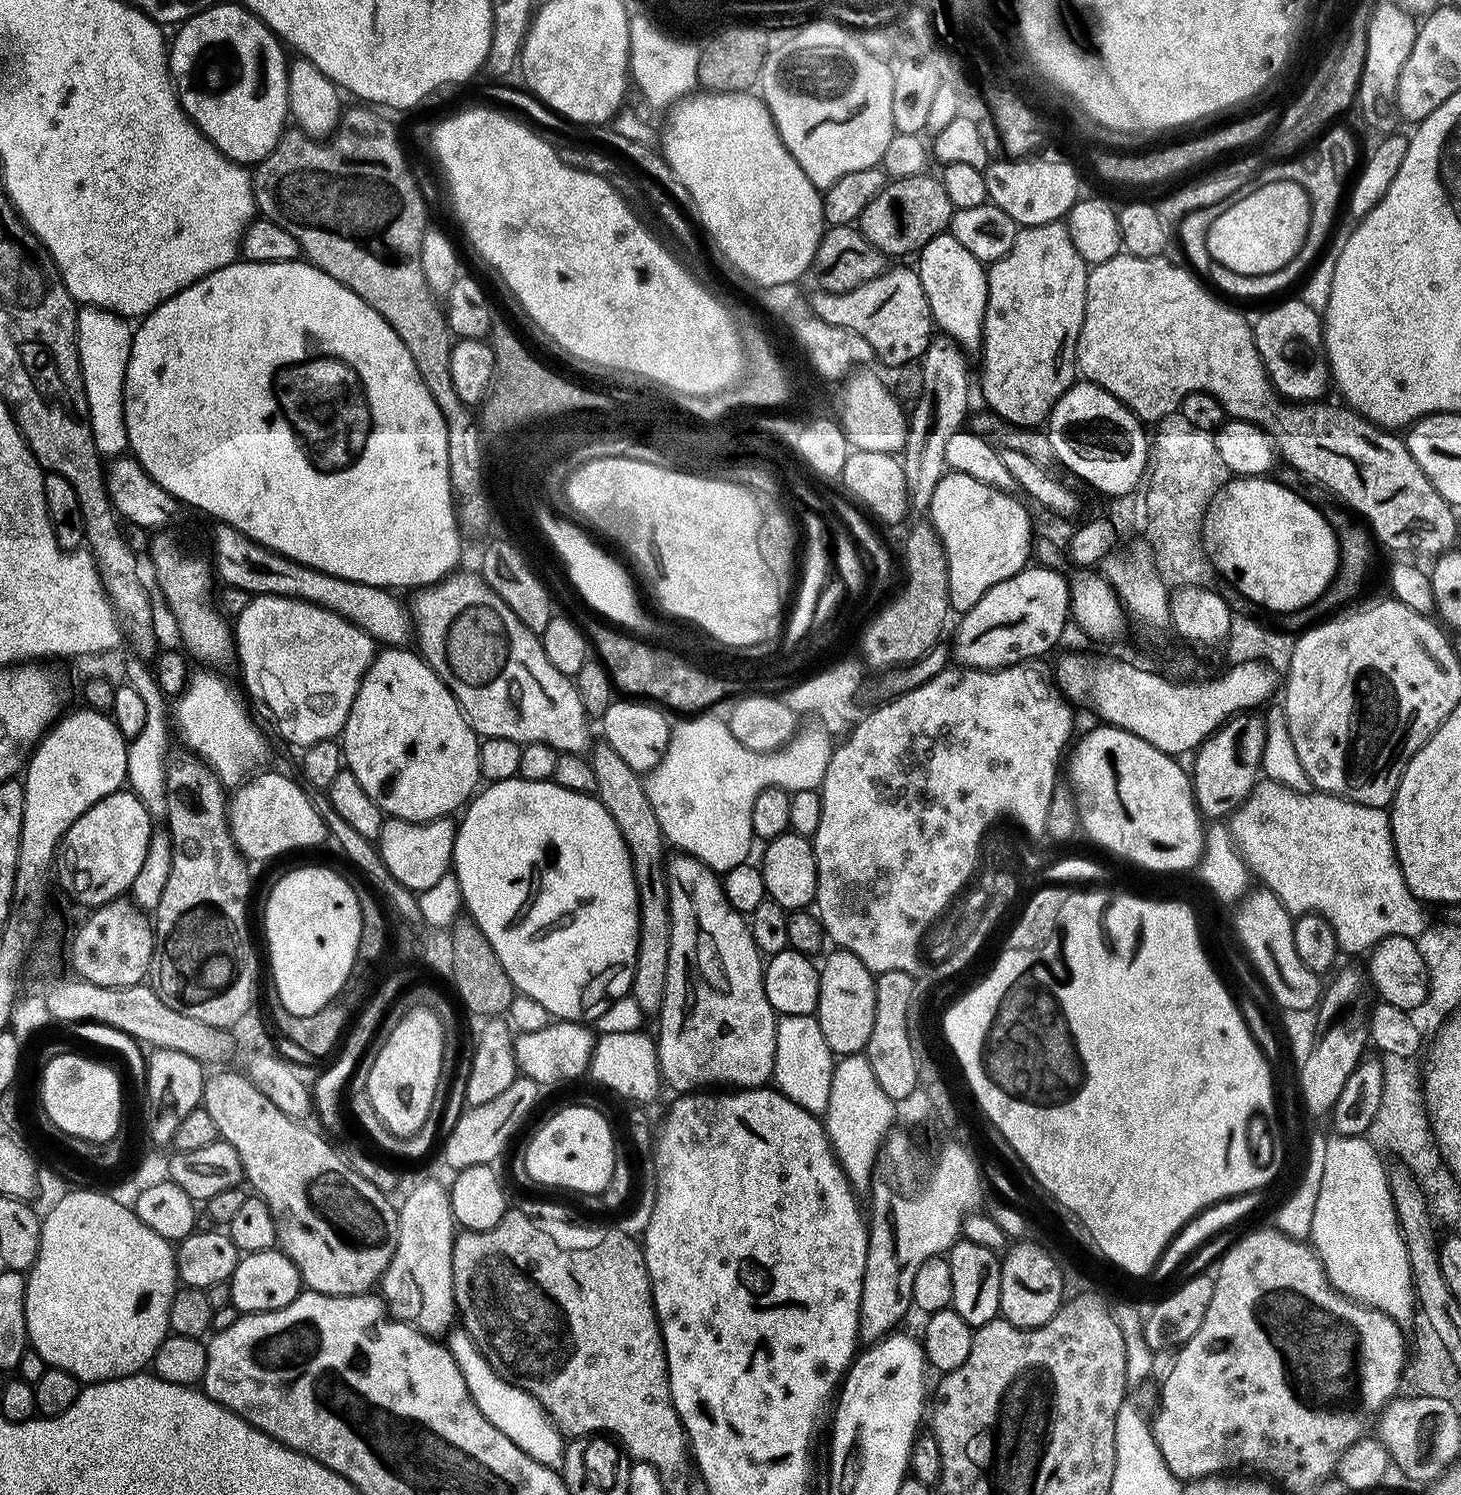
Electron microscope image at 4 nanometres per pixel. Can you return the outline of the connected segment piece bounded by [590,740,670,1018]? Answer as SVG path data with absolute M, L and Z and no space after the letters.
M598 740L591 745L590 759L596 783L594 795L602 802L602 806L606 806L610 818L614 818L614 826L618 826L618 834L622 834L626 842L626 850L630 854L634 870L640 903L640 929L630 995L634 1002L638 1002L645 1017L652 1018L659 1013L662 1006L662 998L666 994L666 966L670 966L670 906L664 831L658 826L658 818L654 814L654 806L650 806L650 798L646 798L641 773L626 766L626 761L618 755L618 750L614 750L605 740Z

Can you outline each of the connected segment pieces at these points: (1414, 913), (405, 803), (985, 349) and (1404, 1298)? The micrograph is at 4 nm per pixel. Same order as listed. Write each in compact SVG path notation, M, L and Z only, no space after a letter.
M1264 778L1252 787L1252 793L1232 813L1230 831L1236 851L1248 865L1249 873L1255 879L1257 876L1260 879L1257 881L1269 888L1293 917L1321 916L1334 930L1336 946L1341 953L1364 954L1382 938L1415 938L1430 927L1429 909L1410 894L1406 878L1402 878L1392 841L1392 817L1383 808L1371 808L1319 790L1296 792Z
M388 646L377 651L372 665L360 683L358 694L350 706L342 733L343 763L358 778L362 790L389 817L425 824L428 820L451 817L452 811L463 809L471 801L481 783L478 766L478 736L452 691L438 678L424 657L404 646Z
M1067 223L1021 227L1014 246L1002 258L987 265L988 301L984 314L984 338L980 342L980 392L987 411L998 414L1018 428L1039 429L1053 406L1072 387L1078 376L1076 347L1086 306L1089 265L1070 242Z
M1329 1135L1329 1140L1323 1141L1324 1153L1326 1154L1326 1162L1322 1166L1322 1182L1318 1190L1318 1202L1314 1202L1314 1222L1312 1223L1312 1235L1310 1243L1316 1250L1316 1256L1322 1262L1324 1273L1328 1275L1328 1281L1334 1285L1337 1292L1343 1296L1350 1297L1356 1304L1365 1304L1368 1308L1378 1310L1382 1314L1386 1314L1391 1320L1396 1321L1401 1326L1407 1326L1412 1320L1412 1315L1417 1315L1418 1305L1416 1303L1416 1294L1412 1283L1412 1271L1410 1270L1410 1258L1406 1254L1406 1242L1404 1235L1400 1232L1400 1223L1396 1221L1396 1211L1394 1210L1394 1202L1390 1194L1390 1186L1388 1185L1388 1168L1384 1160L1380 1157L1380 1152L1374 1145L1368 1141L1367 1135L1363 1136L1338 1136Z

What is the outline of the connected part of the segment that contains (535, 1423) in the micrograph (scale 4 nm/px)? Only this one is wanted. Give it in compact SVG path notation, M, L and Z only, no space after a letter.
M456 1331L447 1337L446 1346L451 1350L454 1362L458 1362L458 1370L462 1370L462 1378L466 1378L466 1386L478 1410L482 1410L482 1414L486 1414L490 1423L499 1426L502 1434L506 1434L506 1438L510 1438L510 1442L518 1445L530 1458L549 1466L563 1465L566 1455L565 1437L548 1419L541 1404L529 1392L521 1390L517 1384L501 1378L496 1369L490 1366L490 1362L486 1362L486 1358L476 1348L467 1332Z

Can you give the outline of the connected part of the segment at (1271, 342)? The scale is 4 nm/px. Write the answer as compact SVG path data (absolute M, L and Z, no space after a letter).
M1300 298L1284 300L1254 320L1258 354L1268 377L1288 402L1316 402L1330 388L1330 369L1324 354L1324 325L1321 313L1306 306Z

